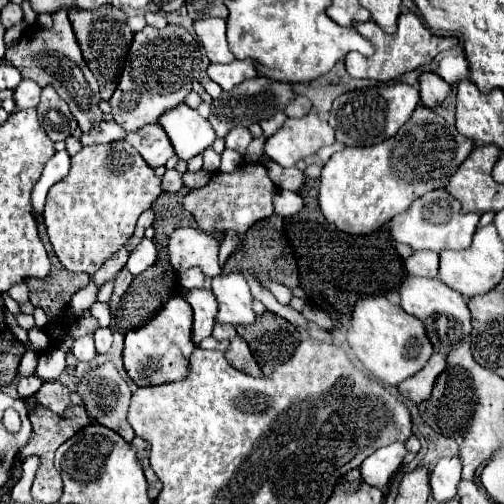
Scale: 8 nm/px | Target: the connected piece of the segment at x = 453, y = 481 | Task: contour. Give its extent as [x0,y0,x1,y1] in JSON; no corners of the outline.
[431,457,461,503]

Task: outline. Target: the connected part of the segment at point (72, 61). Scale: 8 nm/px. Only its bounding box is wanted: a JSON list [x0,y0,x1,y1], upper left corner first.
[5,9,103,131]

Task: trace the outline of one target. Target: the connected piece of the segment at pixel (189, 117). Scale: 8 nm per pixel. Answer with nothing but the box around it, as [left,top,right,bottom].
[157,103,215,161]

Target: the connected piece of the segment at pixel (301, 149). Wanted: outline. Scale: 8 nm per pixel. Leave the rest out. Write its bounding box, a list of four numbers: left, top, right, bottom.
[265,111,333,167]

